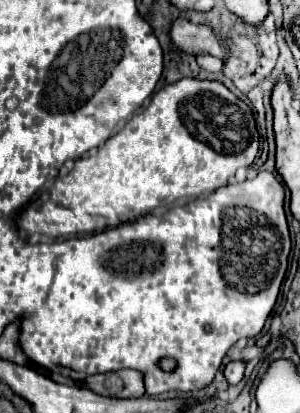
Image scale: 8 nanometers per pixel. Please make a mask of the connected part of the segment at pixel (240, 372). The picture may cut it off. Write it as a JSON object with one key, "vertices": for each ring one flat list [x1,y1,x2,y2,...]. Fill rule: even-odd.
{"vertices":[[234,360,226,366,224,375,230,384,238,384,244,378,244,370,246,370,246,362,244,360]]}

